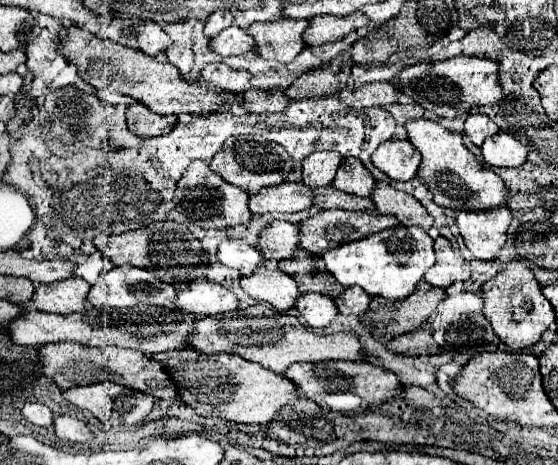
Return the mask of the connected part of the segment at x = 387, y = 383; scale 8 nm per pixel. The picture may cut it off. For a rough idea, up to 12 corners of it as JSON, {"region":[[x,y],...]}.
{"region":[[369,362],[291,364],[305,398],[327,408],[331,394],[365,404],[401,394],[399,378]]}

